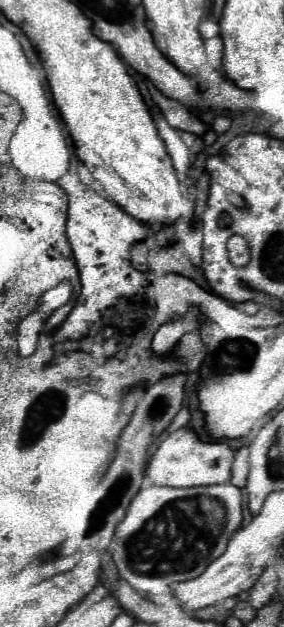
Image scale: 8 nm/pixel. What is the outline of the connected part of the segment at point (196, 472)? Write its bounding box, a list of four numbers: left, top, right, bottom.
[147,428,233,488]

